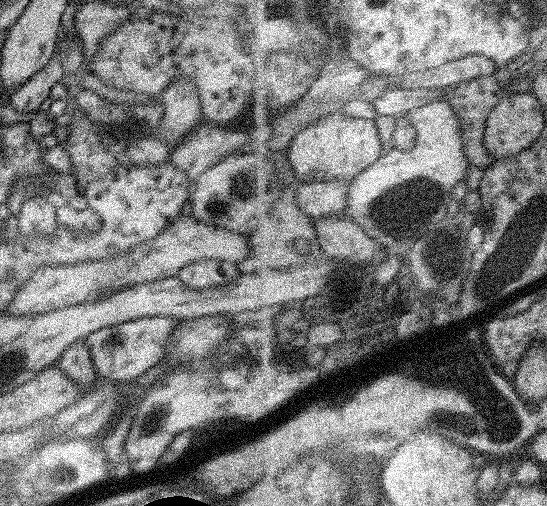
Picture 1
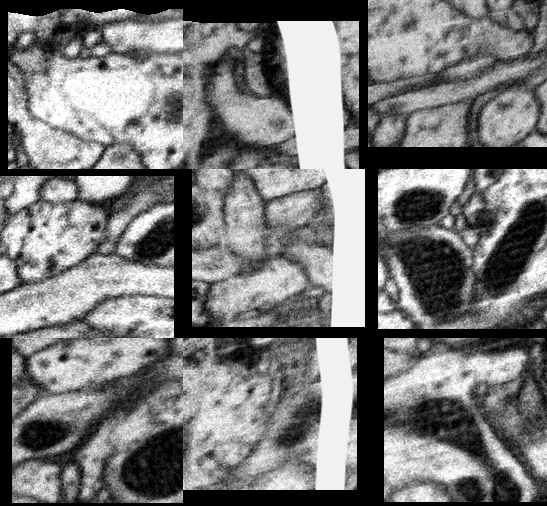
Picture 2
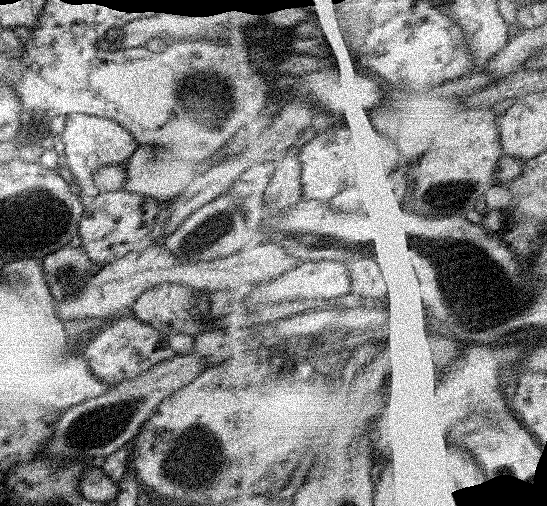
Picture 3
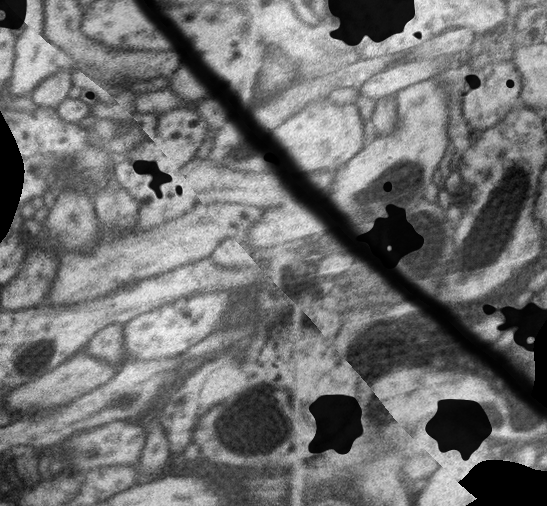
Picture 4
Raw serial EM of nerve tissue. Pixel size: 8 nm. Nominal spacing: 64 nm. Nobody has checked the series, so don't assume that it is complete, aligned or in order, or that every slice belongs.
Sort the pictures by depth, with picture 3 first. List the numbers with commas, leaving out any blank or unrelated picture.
3, 2, 4, 1

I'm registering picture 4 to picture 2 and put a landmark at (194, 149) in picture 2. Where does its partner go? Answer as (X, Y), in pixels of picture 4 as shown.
(248, 82)

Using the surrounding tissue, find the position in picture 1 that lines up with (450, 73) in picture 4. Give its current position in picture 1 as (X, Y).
(472, 97)

